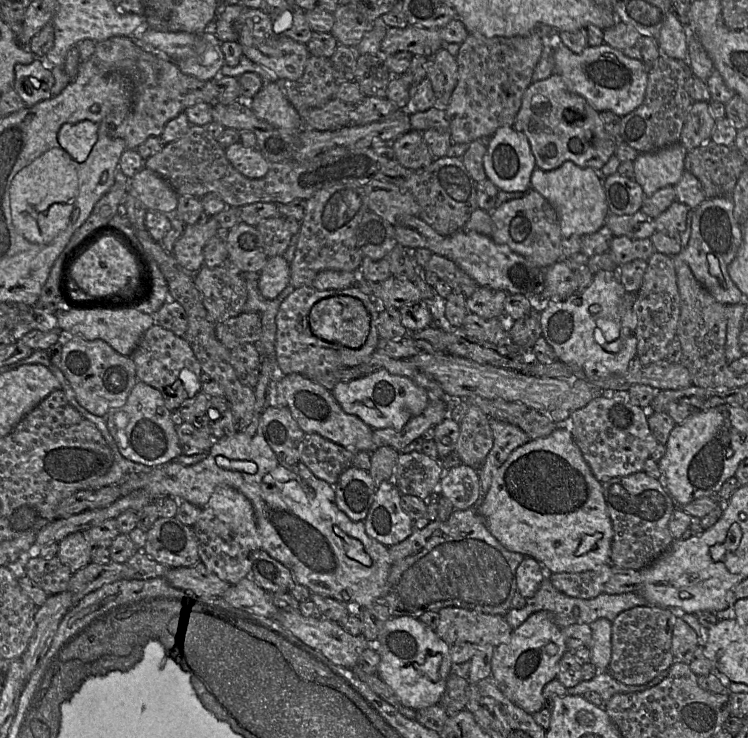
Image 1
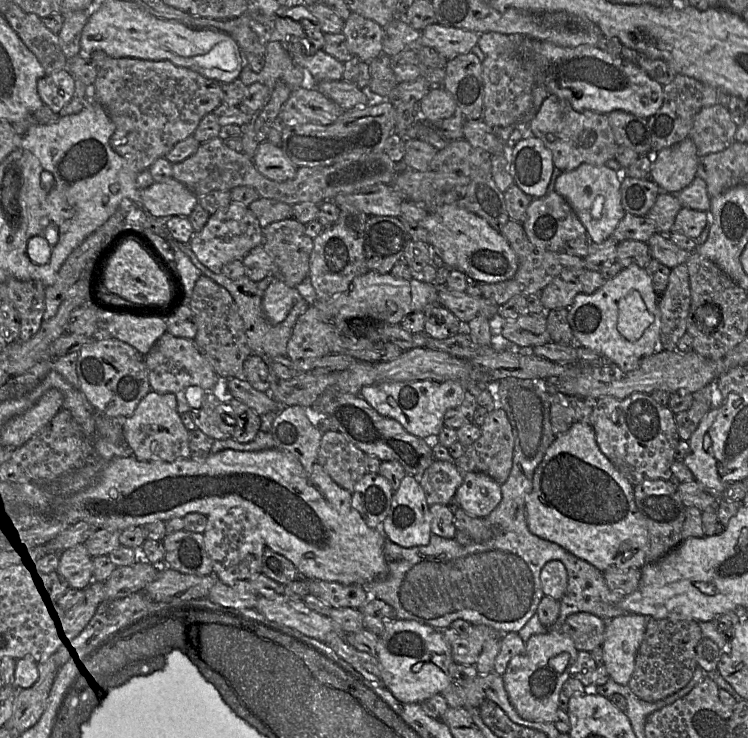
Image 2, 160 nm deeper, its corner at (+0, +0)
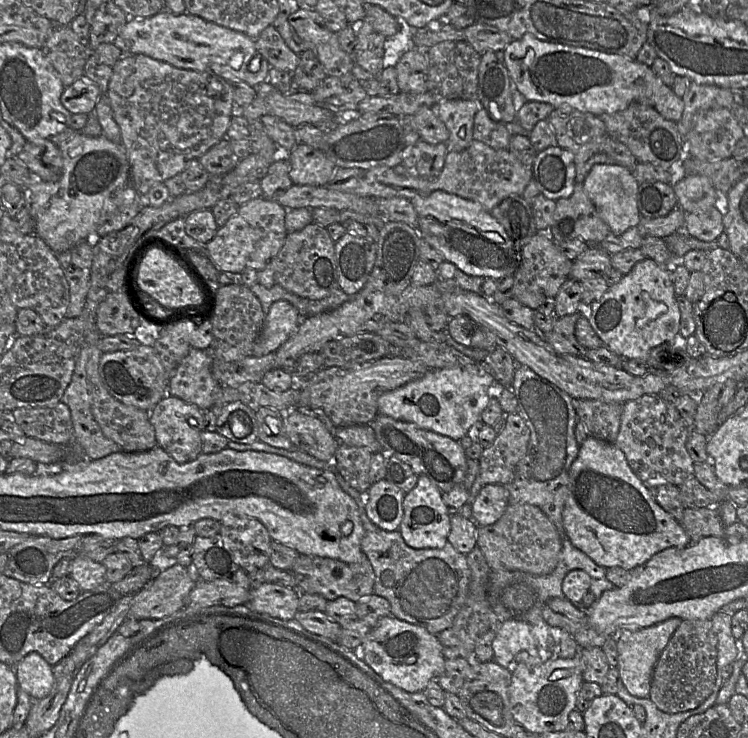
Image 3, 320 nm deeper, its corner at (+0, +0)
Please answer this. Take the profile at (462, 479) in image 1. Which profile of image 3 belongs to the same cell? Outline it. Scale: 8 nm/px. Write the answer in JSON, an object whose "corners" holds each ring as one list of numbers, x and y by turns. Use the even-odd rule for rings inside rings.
{"corners":[[487,484,481,488,472,504,472,515,478,526,497,522,509,505,508,490,499,484]]}

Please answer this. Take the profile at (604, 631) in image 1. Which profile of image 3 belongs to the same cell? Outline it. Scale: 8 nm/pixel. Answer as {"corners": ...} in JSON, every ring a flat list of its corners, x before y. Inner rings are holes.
{"corners":[[670,618,648,628,622,630,613,636,618,653,616,668,620,681,629,694,638,698,648,698,653,669,661,652,681,622,680,618]]}

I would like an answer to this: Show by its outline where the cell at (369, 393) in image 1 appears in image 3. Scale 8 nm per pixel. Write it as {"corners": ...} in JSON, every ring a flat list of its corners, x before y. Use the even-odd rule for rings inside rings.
{"corners":[[457,366,444,369,432,369,424,376,412,380,394,390,382,394,378,399,378,414,398,421,415,424,421,429,460,441,472,427,480,423,482,411,491,397,489,388,495,383,493,375,484,367]]}

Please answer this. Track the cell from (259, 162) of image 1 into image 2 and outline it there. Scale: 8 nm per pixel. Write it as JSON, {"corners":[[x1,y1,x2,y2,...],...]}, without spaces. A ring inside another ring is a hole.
{"corners":[[266,141,259,145,252,162,262,175,277,182,292,179,297,170,280,146]]}

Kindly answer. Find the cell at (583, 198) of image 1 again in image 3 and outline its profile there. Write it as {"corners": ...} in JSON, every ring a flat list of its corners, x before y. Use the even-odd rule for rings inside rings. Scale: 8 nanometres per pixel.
{"corners":[[598,163,585,177,582,183,583,188,596,206,601,218,608,224,611,234,621,234,640,224,642,217,637,203,639,184,633,172,620,164]]}

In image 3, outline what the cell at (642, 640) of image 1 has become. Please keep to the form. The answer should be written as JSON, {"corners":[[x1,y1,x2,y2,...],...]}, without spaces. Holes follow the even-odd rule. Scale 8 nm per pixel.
{"corners":[[711,619,683,620,657,660,648,698,665,713,692,710,711,695,717,676,717,636]]}

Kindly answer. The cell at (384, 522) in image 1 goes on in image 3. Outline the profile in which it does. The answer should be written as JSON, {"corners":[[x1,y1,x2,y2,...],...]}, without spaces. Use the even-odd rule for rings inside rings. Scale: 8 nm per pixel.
{"corners":[[419,476,416,486,404,496,403,518,399,532,414,549,442,548,448,542,451,515,442,498,443,492,426,476]]}

